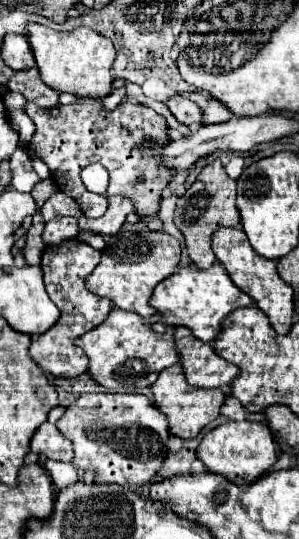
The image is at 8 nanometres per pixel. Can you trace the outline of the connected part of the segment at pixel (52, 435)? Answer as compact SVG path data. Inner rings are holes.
M44 422L36 434L32 436L30 442L32 452L36 454L44 454L50 460L58 460L58 462L72 462L74 450L70 440L50 422Z

